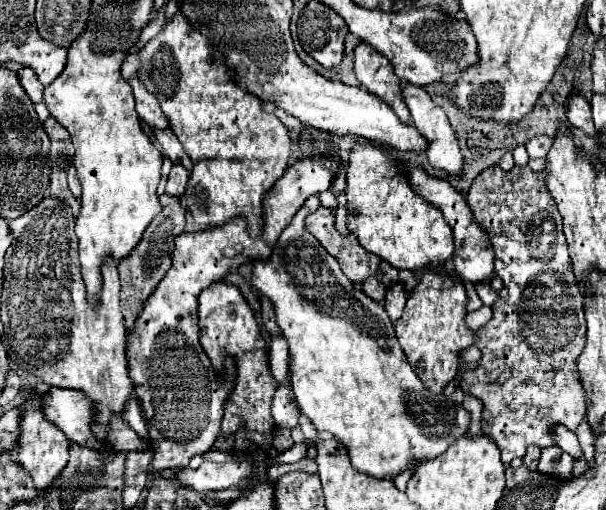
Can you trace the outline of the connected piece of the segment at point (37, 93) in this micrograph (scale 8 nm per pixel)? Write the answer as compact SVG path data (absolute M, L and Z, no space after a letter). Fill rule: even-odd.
M23 67L23 69L19 71L19 81L21 81L23 89L27 91L27 95L29 95L29 99L31 99L33 103L41 103L41 101L43 101L44 86L41 85L41 81L39 81L37 75L33 73L33 69Z

